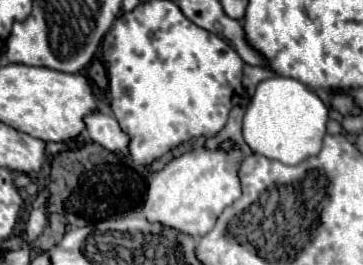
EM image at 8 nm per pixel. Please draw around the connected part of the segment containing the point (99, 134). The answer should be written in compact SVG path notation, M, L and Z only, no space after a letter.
M104 112L88 114L88 118L84 118L84 126L86 126L86 132L92 142L98 142L100 146L104 146L120 156L128 154L130 138L120 130L114 116L104 114Z

